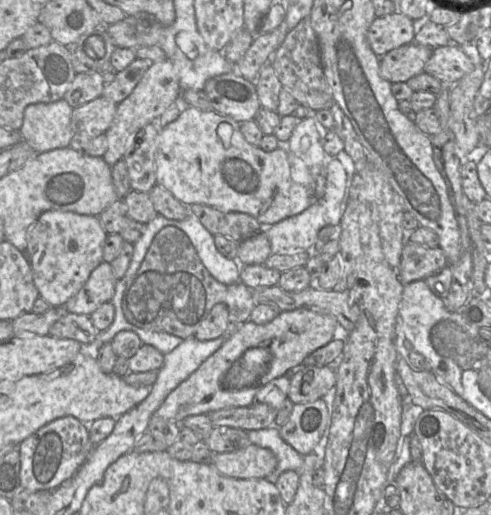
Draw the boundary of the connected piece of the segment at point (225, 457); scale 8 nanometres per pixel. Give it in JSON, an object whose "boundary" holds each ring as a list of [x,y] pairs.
{"boundary":[[[251,443],[234,452],[215,454],[211,465],[227,477],[266,478],[275,470],[277,459],[269,449]]]}

